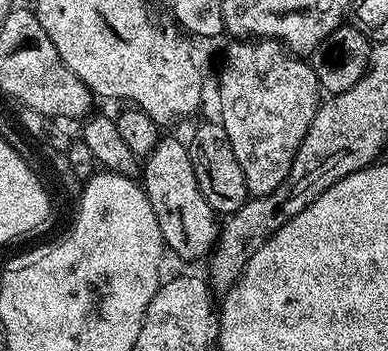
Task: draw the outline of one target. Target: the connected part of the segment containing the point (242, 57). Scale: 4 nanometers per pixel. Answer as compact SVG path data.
M244 37L232 41L225 49L218 82L221 95L219 122L224 124L230 145L234 145L234 157L238 157L238 165L242 165L242 177L246 177L249 196L274 193L274 189L286 181L294 153L298 153L298 145L302 145L302 137L306 137L306 129L320 108L322 88L316 81L315 73L301 56L292 54L283 43L277 43L274 39Z

